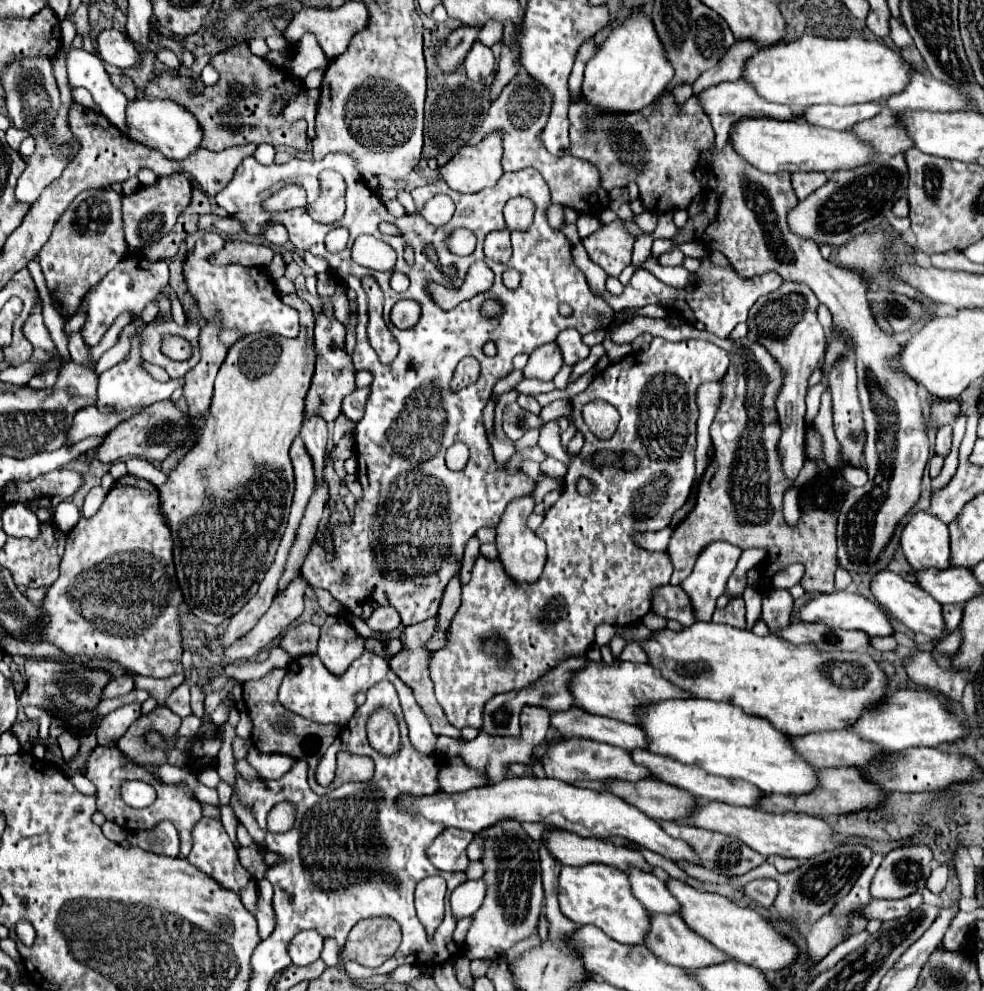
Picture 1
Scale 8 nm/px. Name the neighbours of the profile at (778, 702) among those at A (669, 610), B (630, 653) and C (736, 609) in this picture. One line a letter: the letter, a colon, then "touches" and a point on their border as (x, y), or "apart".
A: touches (689, 625)
B: touches (643, 650)
C: touches (728, 625)

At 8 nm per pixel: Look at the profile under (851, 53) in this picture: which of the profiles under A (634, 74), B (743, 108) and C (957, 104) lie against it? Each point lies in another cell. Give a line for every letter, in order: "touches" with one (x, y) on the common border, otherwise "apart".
A: apart
B: touches (767, 100)
C: touches (904, 87)

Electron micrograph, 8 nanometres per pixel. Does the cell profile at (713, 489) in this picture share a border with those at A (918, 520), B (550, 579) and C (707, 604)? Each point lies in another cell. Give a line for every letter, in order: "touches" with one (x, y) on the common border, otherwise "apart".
A: apart
B: touches (672, 564)
C: touches (708, 545)

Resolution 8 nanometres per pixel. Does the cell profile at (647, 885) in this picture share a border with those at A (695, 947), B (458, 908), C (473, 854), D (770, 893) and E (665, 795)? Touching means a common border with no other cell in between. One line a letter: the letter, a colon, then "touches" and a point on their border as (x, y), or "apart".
A: touches (664, 912)
B: apart
C: apart
D: apart
E: apart

